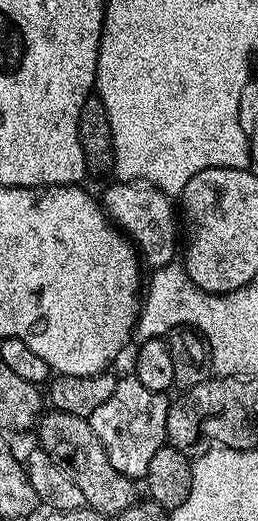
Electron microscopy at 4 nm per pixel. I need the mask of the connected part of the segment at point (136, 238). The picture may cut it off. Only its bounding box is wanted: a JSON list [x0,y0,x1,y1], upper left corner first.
[101,183,177,270]

